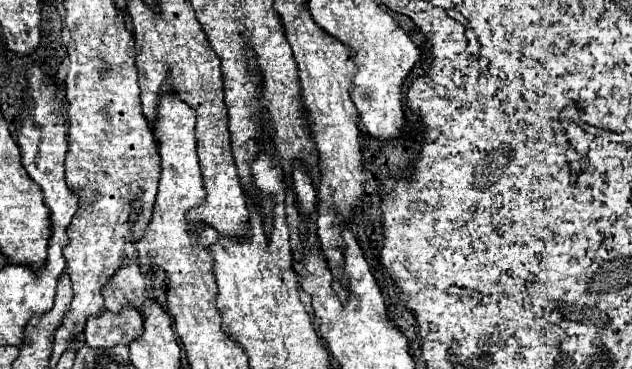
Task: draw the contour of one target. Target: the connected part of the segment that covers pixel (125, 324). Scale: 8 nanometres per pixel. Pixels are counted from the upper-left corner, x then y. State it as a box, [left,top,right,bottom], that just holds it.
[84,305,142,347]

